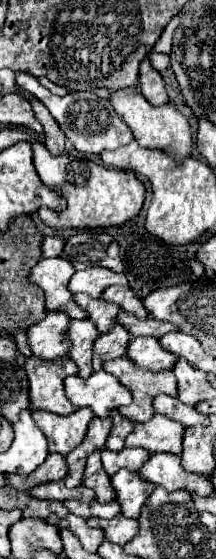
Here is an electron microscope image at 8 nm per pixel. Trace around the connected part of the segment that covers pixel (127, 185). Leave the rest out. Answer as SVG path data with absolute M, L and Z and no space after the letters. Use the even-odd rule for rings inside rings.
M31 141L31 145L33 145L33 161L41 181L47 187L55 189L57 193L61 191L61 195L69 203L67 209L61 213L51 209L39 209L39 217L47 227L53 227L53 229L115 227L139 215L145 199L145 185L137 179L135 173L109 169L105 165L97 165L95 161L87 161L87 157L77 157L69 153L51 155L47 147L39 141ZM87 167L89 167L89 179L87 179Z

